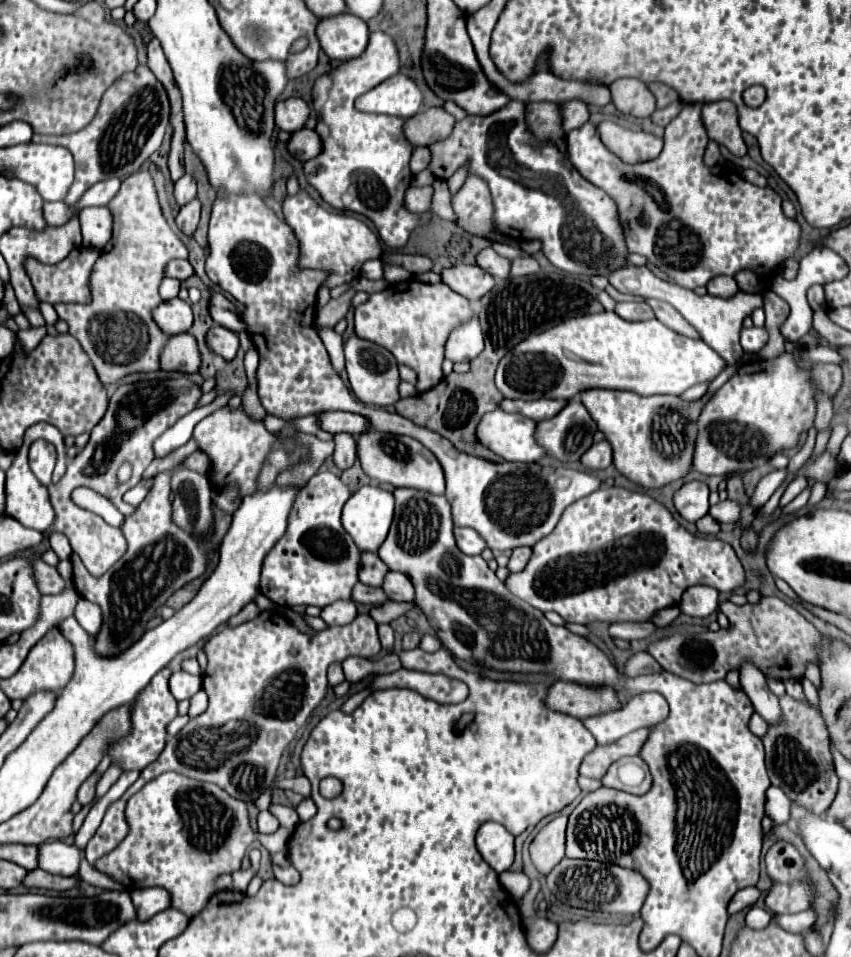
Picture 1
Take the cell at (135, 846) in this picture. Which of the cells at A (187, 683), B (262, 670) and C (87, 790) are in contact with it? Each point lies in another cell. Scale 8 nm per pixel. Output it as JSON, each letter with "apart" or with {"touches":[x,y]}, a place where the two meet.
{"A":"apart","B":{"touches":[149,781]},"C":"apart"}

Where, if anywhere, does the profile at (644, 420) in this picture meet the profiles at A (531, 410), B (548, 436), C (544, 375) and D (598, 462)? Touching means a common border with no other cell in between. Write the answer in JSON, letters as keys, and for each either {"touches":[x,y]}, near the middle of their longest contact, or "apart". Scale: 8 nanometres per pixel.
{"A":"apart","B":{"touches":[588,412]},"C":{"touches":[628,389]},"D":{"touches":[612,451]}}

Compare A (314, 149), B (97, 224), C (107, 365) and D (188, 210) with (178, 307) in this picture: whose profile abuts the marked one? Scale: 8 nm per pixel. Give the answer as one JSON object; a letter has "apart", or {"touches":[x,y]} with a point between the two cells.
{"A":"apart","B":"apart","C":{"touches":[157,322]},"D":"apart"}

